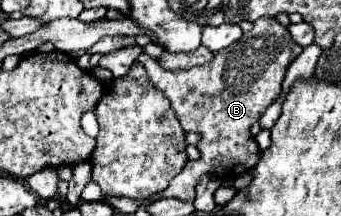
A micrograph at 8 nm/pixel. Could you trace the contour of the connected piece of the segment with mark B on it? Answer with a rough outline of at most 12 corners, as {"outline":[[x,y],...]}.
{"outline":[[255,20],[211,64],[139,54],[181,126],[201,134],[155,200],[195,200],[201,176],[251,172],[249,128],[303,48]]}

